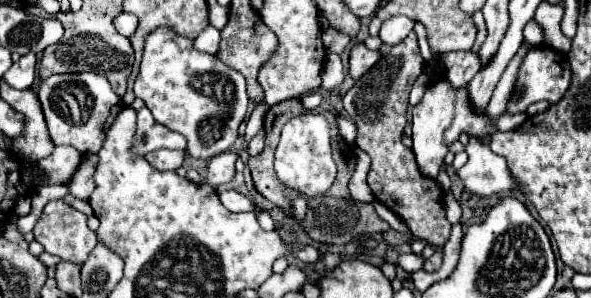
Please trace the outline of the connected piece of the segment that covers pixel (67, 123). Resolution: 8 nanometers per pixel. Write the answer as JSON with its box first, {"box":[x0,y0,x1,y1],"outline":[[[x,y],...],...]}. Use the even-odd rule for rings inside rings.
{"box":[38,72,124,154],"outline":[[[96,72],[54,74],[52,78],[40,84],[38,98],[42,102],[52,142],[56,146],[60,144],[74,146],[82,154],[98,154],[108,128],[112,126],[120,110],[124,110],[122,98],[114,94],[114,90],[110,92],[110,82]],[[70,92],[72,92],[72,106],[70,106]]]}

